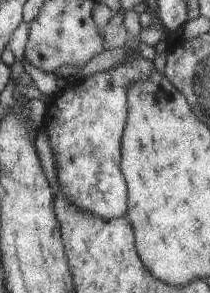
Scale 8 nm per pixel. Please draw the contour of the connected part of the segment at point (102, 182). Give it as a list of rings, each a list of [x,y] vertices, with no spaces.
[[[130,37],[126,42],[126,46],[130,51],[130,57],[122,62],[115,68],[95,73],[94,75],[82,77],[80,80],[74,82],[66,82],[65,88],[58,88],[58,90],[51,96],[47,107],[45,108],[44,123],[46,124],[46,133],[48,134],[50,147],[53,150],[53,158],[56,160],[56,166],[58,167],[58,174],[56,174],[59,186],[70,201],[78,208],[88,211],[89,213],[96,214],[98,217],[104,218],[105,220],[112,220],[119,218],[119,216],[125,216],[127,214],[127,182],[125,182],[125,176],[121,172],[121,140],[123,140],[123,132],[128,121],[128,90],[137,81],[147,81],[149,77],[155,73],[155,64],[151,60],[147,60],[137,52],[137,44],[133,43],[133,40],[139,40],[139,38]]]

